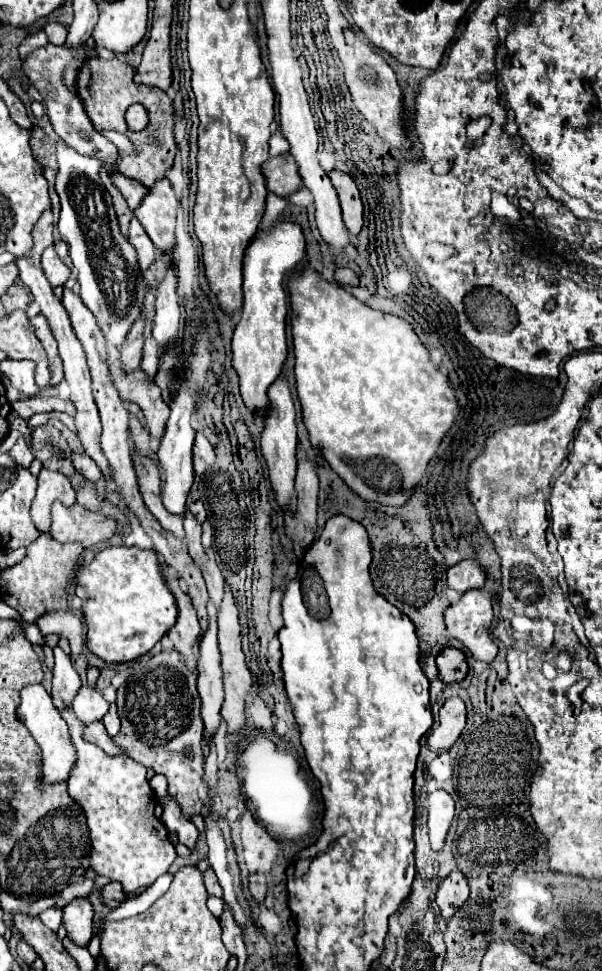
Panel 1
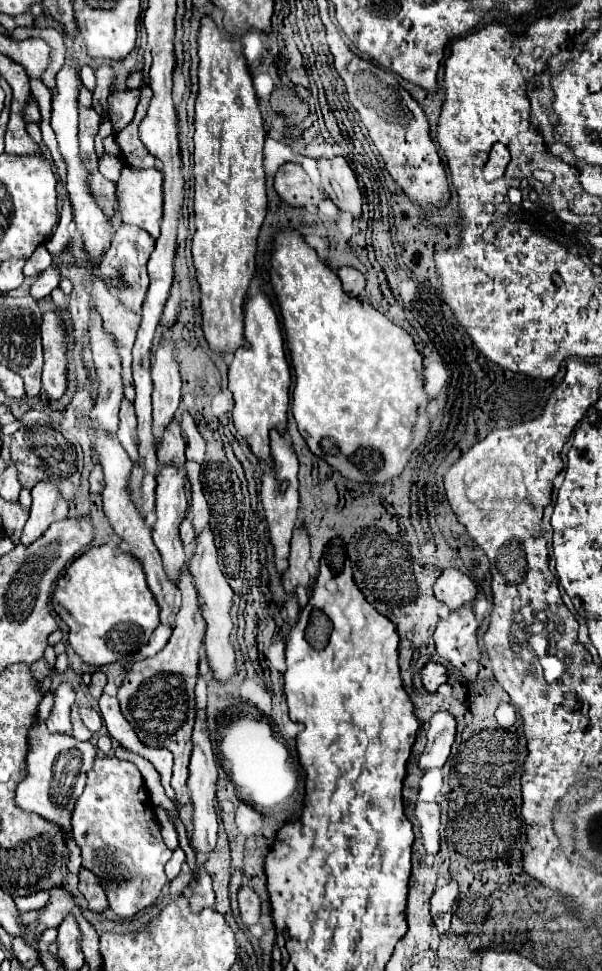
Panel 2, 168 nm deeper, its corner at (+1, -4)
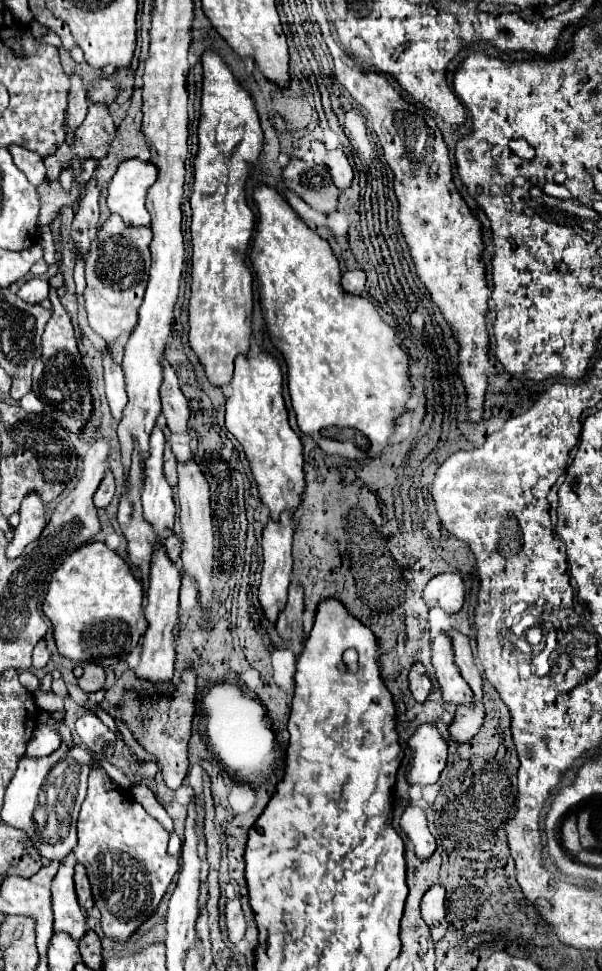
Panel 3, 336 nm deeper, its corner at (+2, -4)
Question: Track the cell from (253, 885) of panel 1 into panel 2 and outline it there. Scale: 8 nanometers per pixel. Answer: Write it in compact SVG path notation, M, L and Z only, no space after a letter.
M245 885L239 889L239 909L241 909L241 917L243 917L245 925L253 925L259 921L261 903L259 903L259 895L255 893L253 887Z

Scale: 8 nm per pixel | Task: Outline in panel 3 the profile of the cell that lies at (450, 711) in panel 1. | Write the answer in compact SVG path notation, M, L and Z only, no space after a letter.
M420 725L416 733L408 739L412 749L412 767L408 773L408 783L414 785L432 785L438 781L444 765L448 745L432 725Z

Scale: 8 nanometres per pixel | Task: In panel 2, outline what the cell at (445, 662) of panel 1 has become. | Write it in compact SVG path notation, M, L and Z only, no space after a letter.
M429 661L429 663L423 667L421 679L423 679L425 689L429 689L429 691L437 691L439 685L447 683L447 667L443 667L441 663Z

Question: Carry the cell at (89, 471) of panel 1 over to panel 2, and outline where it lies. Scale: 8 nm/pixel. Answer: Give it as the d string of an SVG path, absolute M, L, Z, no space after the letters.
M93 465L93 471L89 475L89 483L91 483L91 493L103 491L103 471L99 469L99 465Z

